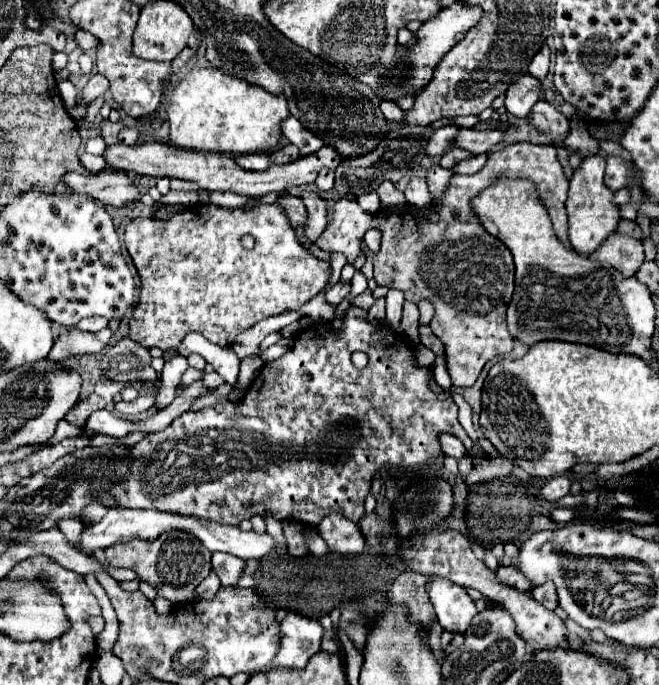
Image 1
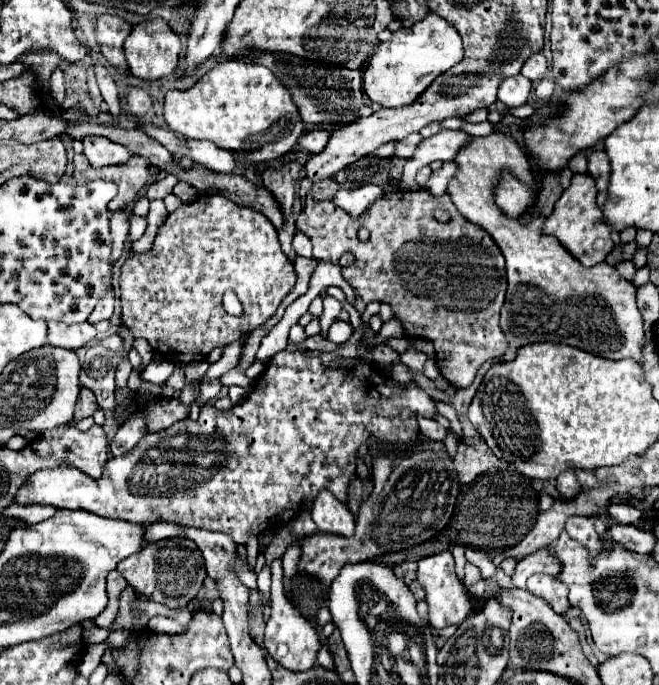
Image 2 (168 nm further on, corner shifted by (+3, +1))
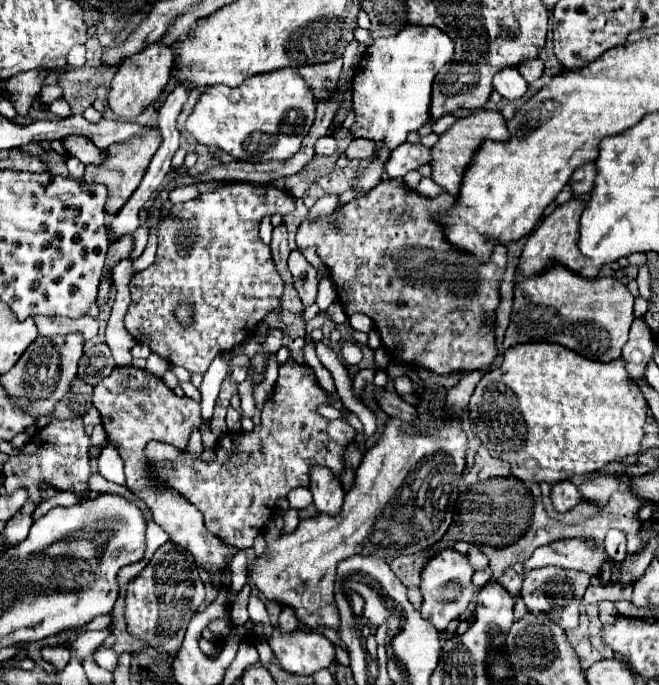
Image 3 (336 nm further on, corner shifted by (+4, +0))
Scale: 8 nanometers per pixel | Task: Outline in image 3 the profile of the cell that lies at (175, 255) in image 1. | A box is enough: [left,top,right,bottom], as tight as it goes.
[126,182,295,374]

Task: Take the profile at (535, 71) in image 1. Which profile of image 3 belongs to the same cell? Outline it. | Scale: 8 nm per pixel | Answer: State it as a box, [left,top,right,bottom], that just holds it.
[518,58,544,84]

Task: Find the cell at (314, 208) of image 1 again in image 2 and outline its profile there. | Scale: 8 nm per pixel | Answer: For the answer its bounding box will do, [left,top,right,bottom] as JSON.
[293,233,311,257]

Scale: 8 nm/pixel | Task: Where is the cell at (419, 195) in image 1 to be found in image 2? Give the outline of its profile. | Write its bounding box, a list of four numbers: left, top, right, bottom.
[401,129,475,191]

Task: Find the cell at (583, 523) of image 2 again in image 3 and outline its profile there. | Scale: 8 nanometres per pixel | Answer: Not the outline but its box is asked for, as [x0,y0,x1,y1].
[522,568,590,630]

